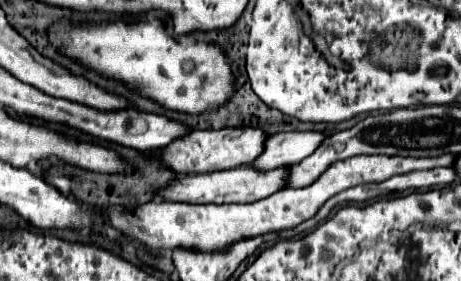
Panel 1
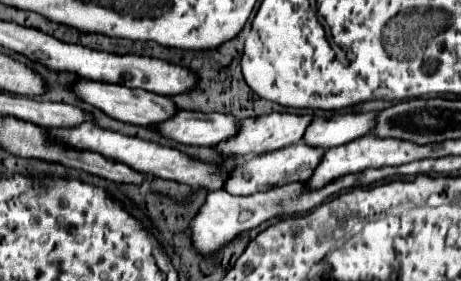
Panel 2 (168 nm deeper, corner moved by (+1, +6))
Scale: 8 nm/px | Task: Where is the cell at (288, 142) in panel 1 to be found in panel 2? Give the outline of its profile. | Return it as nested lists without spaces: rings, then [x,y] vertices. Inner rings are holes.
[[[378,112],[332,114],[326,118],[316,118],[308,126],[302,142],[308,146],[334,148],[334,146],[340,146],[340,144],[346,144],[360,136],[370,134],[376,118],[378,118]]]

